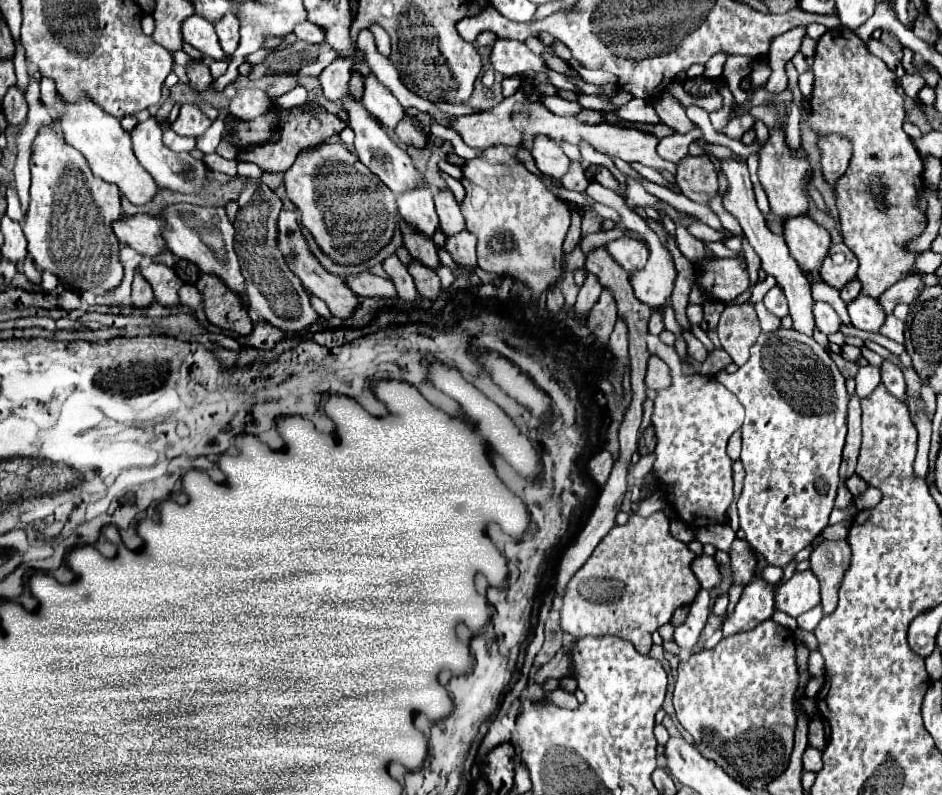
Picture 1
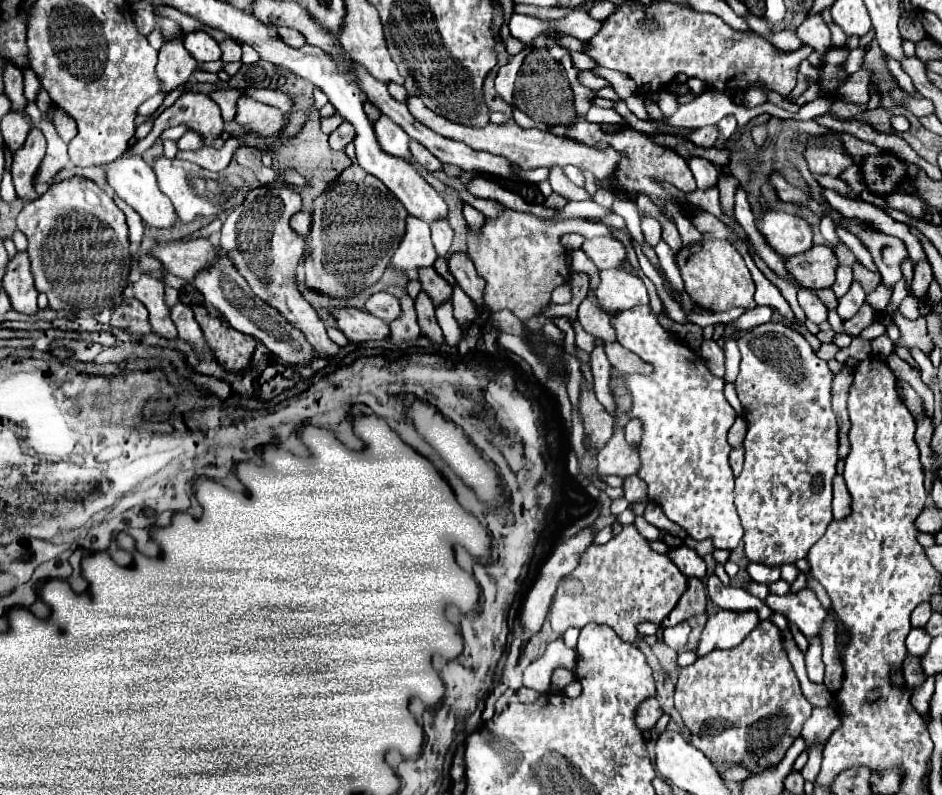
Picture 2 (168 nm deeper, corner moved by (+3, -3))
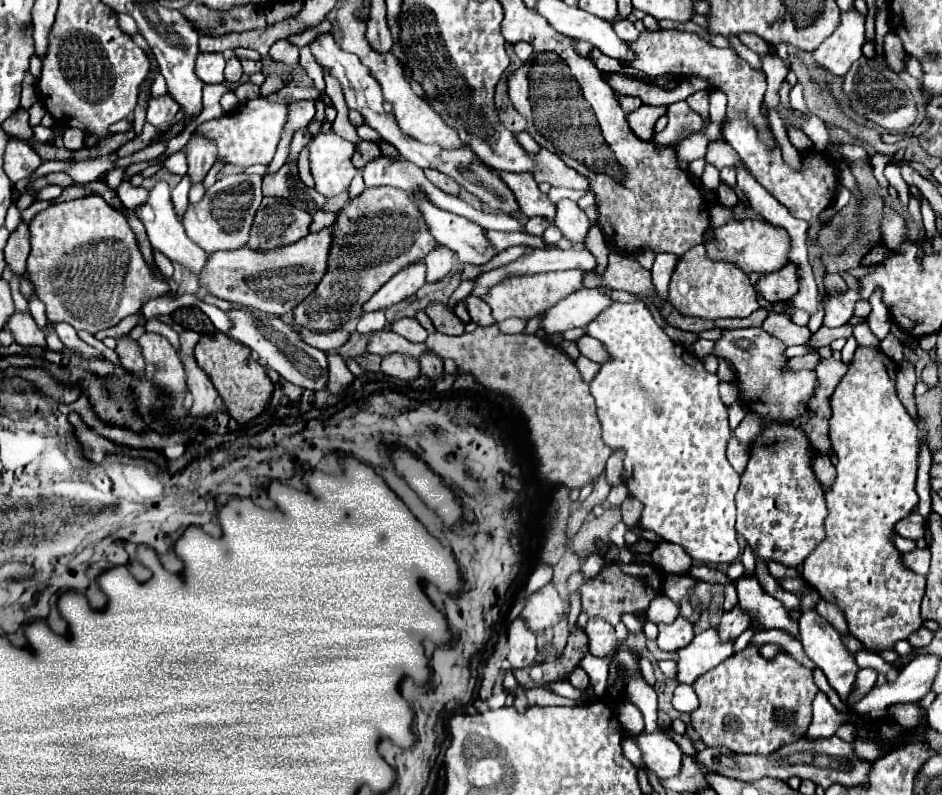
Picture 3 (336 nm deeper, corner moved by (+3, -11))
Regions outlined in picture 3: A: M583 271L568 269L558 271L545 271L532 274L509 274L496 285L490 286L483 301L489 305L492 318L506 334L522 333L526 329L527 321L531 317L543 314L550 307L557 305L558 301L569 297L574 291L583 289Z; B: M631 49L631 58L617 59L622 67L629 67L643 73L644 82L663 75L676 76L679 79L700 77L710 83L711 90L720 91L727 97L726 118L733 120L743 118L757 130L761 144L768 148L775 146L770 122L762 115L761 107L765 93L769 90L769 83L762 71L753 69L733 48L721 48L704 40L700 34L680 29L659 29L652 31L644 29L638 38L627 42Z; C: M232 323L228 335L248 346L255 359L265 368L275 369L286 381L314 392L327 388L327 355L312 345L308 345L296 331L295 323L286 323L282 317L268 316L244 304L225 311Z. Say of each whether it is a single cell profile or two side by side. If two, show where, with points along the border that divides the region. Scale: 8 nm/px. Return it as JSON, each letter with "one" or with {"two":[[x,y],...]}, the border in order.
{"A":{"two":[[525,320],[519,317],[511,317],[497,322]]},"B":"one","C":"one"}

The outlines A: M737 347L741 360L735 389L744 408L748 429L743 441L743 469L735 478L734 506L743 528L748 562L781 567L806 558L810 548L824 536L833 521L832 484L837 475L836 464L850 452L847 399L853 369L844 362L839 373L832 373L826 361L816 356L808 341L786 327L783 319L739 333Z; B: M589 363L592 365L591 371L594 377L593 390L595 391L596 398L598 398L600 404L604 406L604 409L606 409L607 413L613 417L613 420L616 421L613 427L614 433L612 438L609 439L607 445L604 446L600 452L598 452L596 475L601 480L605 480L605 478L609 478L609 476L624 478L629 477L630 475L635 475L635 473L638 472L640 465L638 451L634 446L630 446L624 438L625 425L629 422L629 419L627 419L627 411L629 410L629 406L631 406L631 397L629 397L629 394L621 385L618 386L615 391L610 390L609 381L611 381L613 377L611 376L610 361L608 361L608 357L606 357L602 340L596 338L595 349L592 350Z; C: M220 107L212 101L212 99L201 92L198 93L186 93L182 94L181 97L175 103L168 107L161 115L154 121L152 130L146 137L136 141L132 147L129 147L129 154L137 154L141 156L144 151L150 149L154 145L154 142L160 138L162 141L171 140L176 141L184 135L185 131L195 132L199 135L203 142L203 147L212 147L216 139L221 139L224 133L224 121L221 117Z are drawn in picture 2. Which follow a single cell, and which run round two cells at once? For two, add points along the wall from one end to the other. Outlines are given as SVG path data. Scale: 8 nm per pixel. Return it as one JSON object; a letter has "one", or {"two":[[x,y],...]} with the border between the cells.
{"A":{"two":[[835,374],[831,380],[830,403],[837,424],[837,456],[839,458]]},"B":{"two":[[613,391],[612,395],[616,405],[616,420]]},"C":{"two":[[189,129],[184,124],[175,124],[168,126],[159,135],[160,137]]}}

